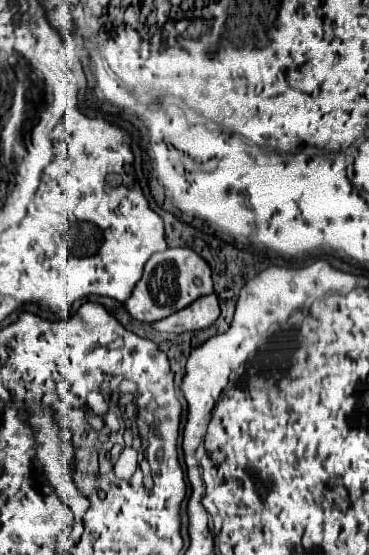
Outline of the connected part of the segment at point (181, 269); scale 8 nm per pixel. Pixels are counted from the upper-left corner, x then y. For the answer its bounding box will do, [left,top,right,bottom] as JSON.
[124,248,214,324]

